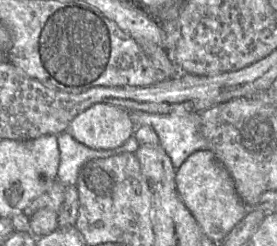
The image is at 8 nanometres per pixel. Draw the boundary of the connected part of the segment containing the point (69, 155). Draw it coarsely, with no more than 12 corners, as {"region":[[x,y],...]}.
{"region":[[68,132],[57,135],[60,152],[57,180],[76,185],[87,161],[127,152],[140,146],[135,136],[121,146],[93,149]]}

